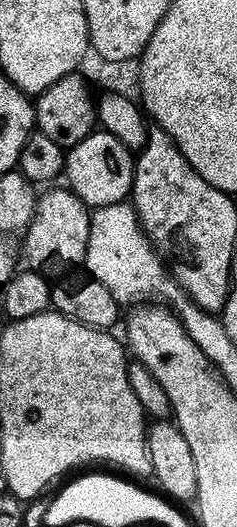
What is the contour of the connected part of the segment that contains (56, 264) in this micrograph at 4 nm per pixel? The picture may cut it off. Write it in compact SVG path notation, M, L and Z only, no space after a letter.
M56 188L45 189L48 191L45 194L43 191L36 199L36 211L24 237L22 258L29 270L37 270L45 276L64 276L84 261L86 244L90 240L92 215L90 207L77 194L73 194L71 189L52 189Z

